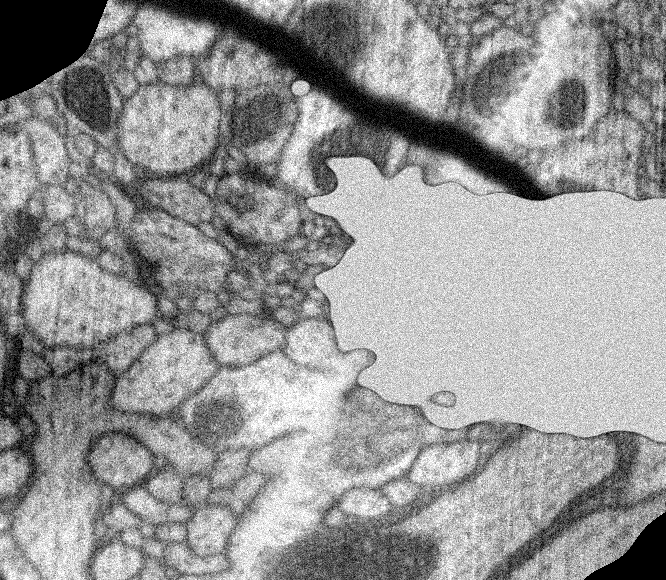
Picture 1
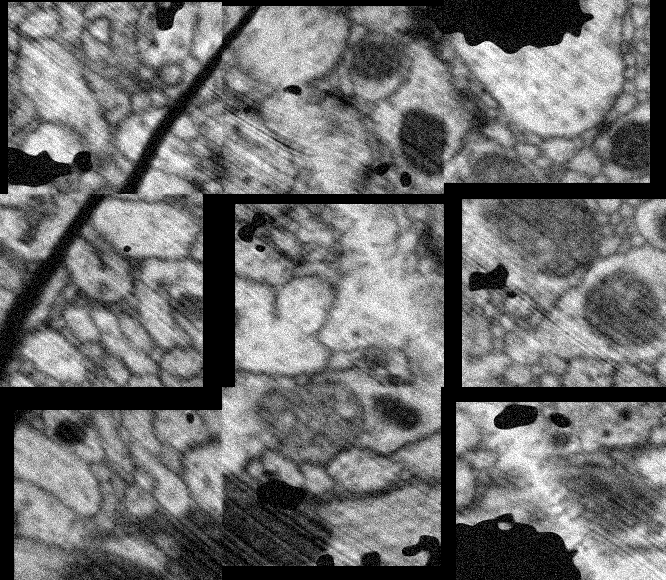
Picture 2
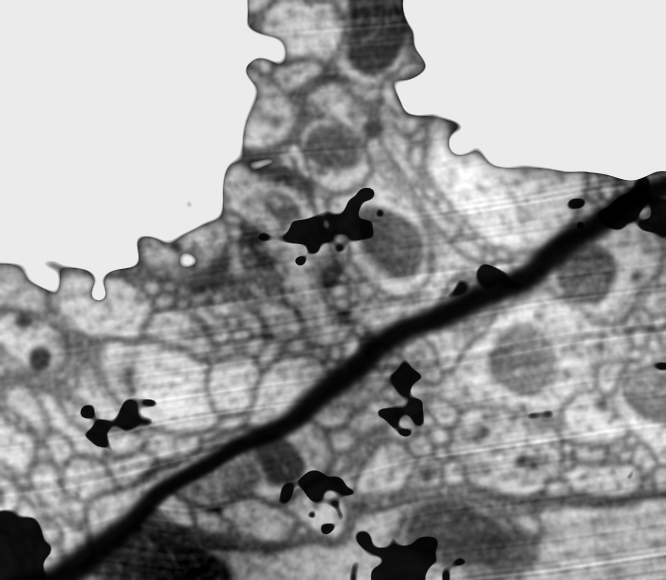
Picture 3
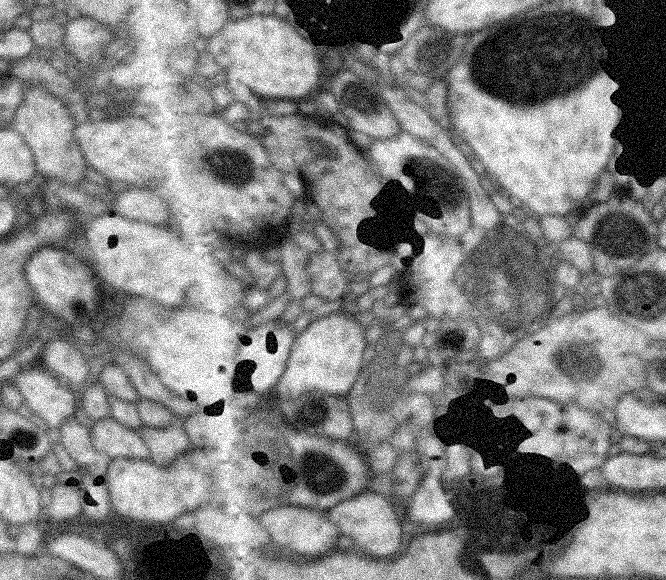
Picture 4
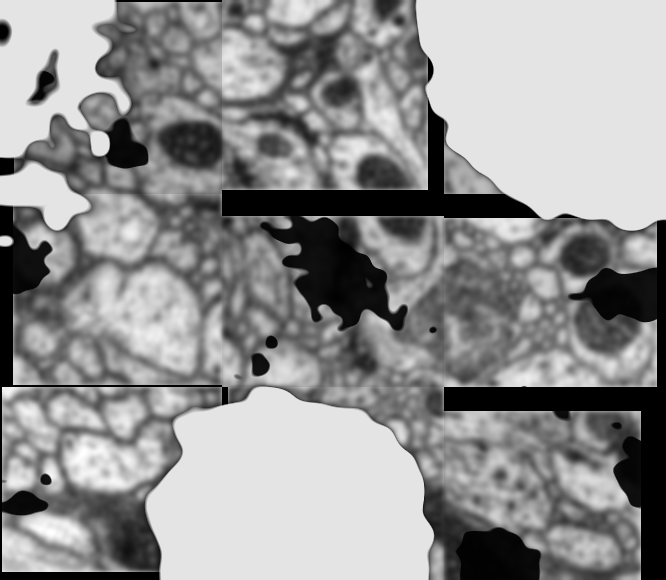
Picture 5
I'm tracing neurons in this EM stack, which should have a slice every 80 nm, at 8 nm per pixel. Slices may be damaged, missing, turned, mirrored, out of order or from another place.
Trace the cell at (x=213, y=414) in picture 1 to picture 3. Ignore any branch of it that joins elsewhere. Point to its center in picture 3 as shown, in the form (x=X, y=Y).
(x=163, y=388)

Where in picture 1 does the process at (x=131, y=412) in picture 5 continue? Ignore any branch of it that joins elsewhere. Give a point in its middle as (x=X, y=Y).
(x=237, y=497)

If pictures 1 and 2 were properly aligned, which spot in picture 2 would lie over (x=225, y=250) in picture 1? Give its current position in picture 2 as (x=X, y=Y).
(x=303, y=173)

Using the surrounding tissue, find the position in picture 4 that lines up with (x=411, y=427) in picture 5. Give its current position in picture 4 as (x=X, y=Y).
(x=429, y=407)

